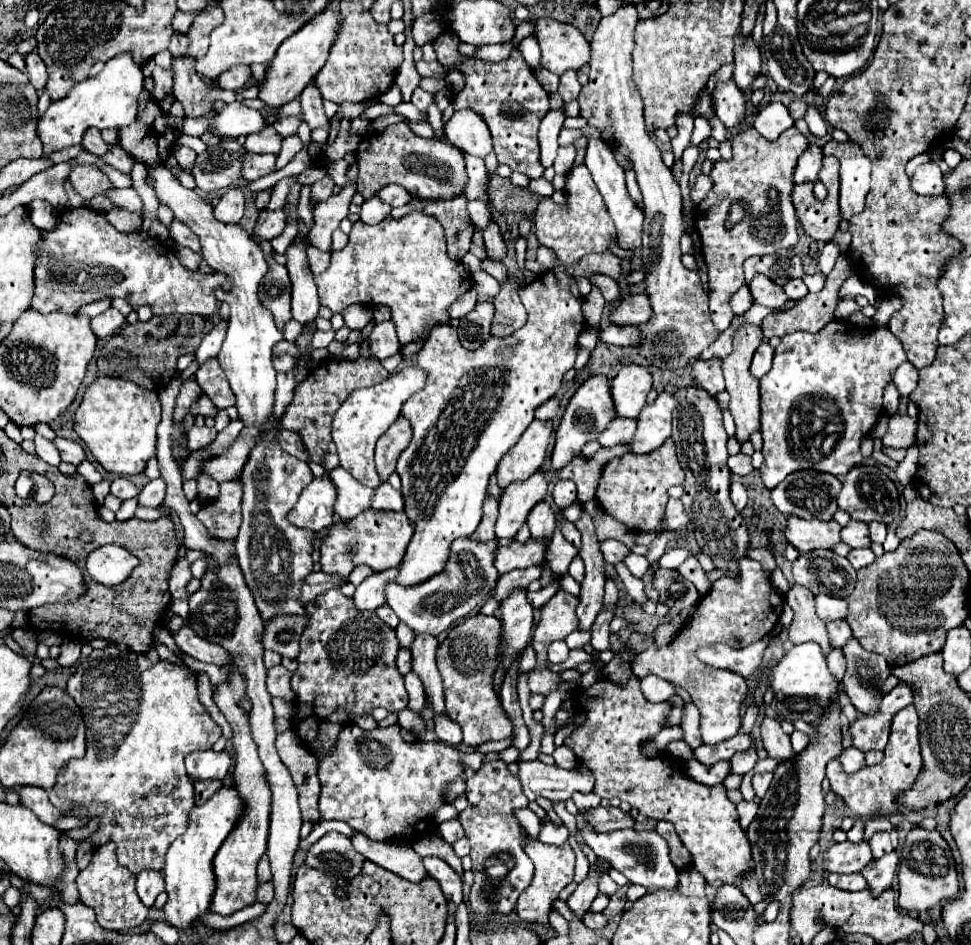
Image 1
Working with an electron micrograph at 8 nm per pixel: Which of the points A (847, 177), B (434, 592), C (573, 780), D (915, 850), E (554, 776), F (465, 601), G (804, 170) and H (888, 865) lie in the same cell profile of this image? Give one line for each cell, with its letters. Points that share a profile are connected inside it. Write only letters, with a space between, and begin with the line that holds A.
A
B F
C E
D
G
H

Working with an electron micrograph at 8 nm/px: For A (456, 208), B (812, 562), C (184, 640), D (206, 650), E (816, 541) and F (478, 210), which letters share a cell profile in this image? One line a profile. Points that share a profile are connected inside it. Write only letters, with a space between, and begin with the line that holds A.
A
B
C D
E
F

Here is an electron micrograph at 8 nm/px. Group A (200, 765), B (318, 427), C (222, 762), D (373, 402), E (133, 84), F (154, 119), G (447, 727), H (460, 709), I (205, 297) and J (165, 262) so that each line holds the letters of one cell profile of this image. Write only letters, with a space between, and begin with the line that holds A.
A C
B
D
E
F
G
H
I J

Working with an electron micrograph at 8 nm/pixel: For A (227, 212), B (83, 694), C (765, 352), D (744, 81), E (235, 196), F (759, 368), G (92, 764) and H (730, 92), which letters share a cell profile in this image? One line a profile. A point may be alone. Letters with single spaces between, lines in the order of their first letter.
A E
B G
C F
D
H

